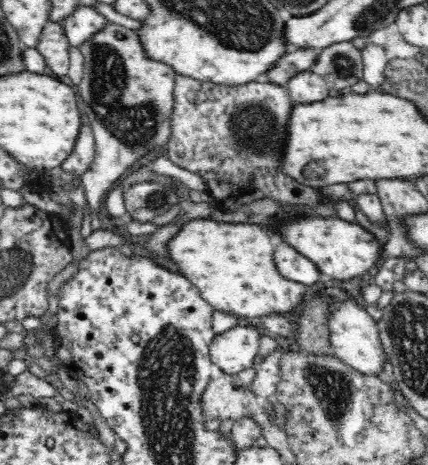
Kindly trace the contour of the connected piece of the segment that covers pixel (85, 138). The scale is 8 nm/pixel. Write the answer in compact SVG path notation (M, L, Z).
M82 124L78 143L66 160L61 164L61 170L70 176L80 178L91 166L95 158L95 138L88 125Z

